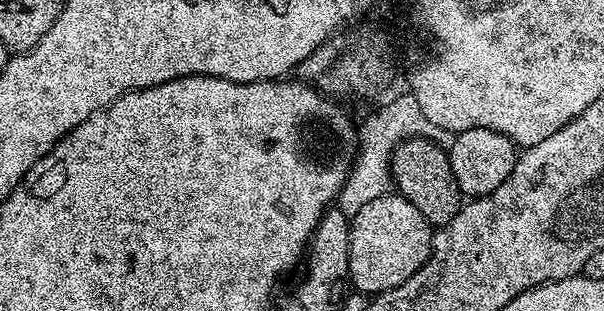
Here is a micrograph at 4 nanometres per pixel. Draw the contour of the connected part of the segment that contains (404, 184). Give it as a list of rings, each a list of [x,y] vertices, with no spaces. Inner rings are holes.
[[[407,138],[397,143],[390,158],[390,177],[393,189],[416,204],[420,216],[424,216],[431,227],[448,225],[452,216],[462,211],[464,195],[456,184],[449,153],[440,149],[431,138]]]

